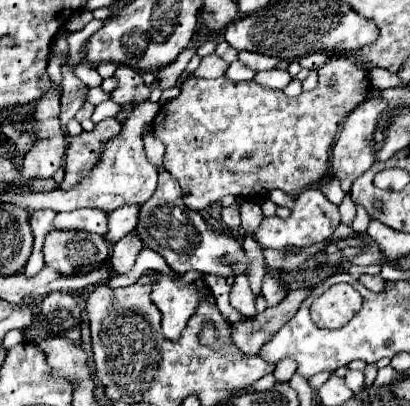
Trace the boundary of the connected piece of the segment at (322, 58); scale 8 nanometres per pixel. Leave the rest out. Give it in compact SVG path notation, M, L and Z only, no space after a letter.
M311 53L311 55L303 57L299 63L301 63L301 67L305 67L305 69L319 69L329 57L331 57L329 53Z

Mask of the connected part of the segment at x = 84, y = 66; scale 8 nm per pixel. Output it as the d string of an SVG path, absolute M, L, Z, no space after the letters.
M79 63L79 65L75 65L73 67L73 73L77 75L77 79L81 79L87 87L99 87L101 85L101 77L99 77L99 73L97 73L97 69L93 67L93 65L89 65L89 63Z

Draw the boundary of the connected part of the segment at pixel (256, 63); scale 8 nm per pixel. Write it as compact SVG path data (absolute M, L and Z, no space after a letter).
M239 51L239 61L243 65L247 65L253 71L267 71L267 69L275 69L279 65L279 57L267 57L267 55L259 55L259 53L251 53L251 51Z

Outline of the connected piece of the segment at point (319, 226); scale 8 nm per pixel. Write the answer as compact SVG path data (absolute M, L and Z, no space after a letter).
M309 187L309 189L305 189L305 191L295 199L293 213L291 213L287 219L265 217L253 237L255 237L255 241L257 241L263 249L283 249L283 247L289 247L289 245L307 247L307 245L321 243L321 241L329 239L337 225L339 225L337 205L333 205L317 187Z

